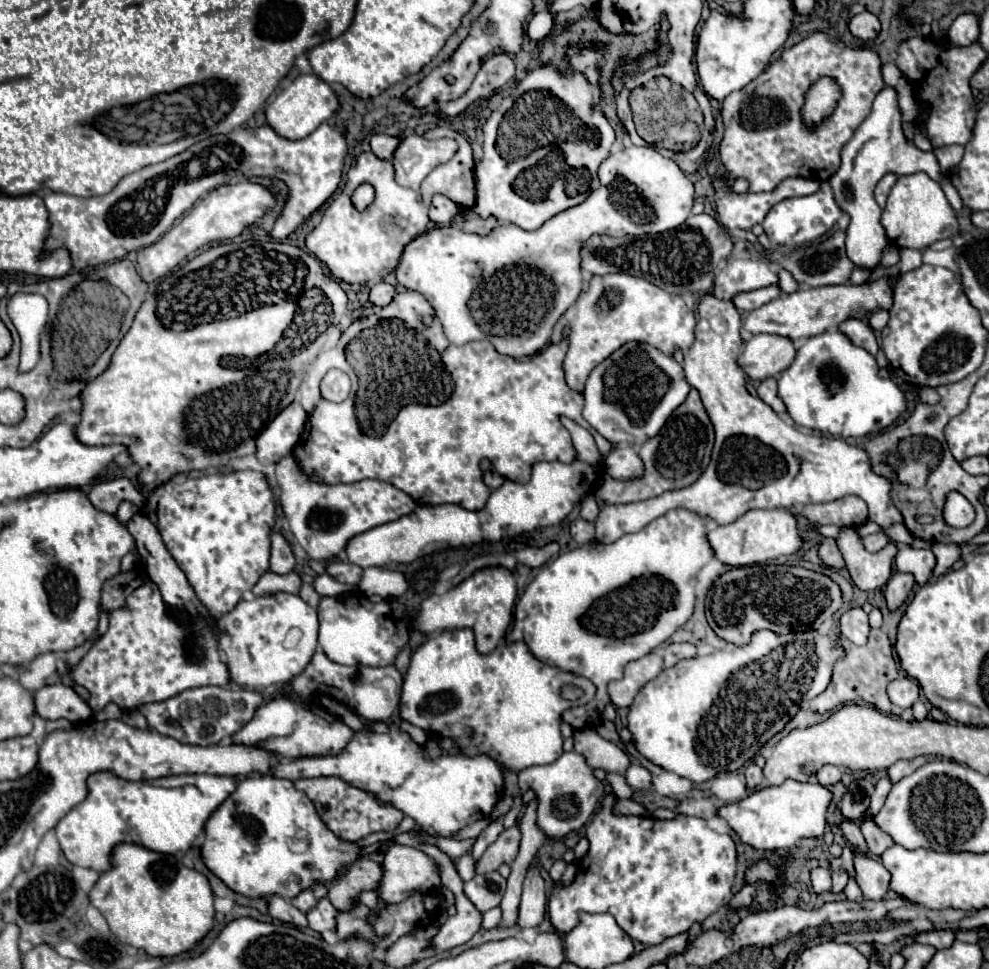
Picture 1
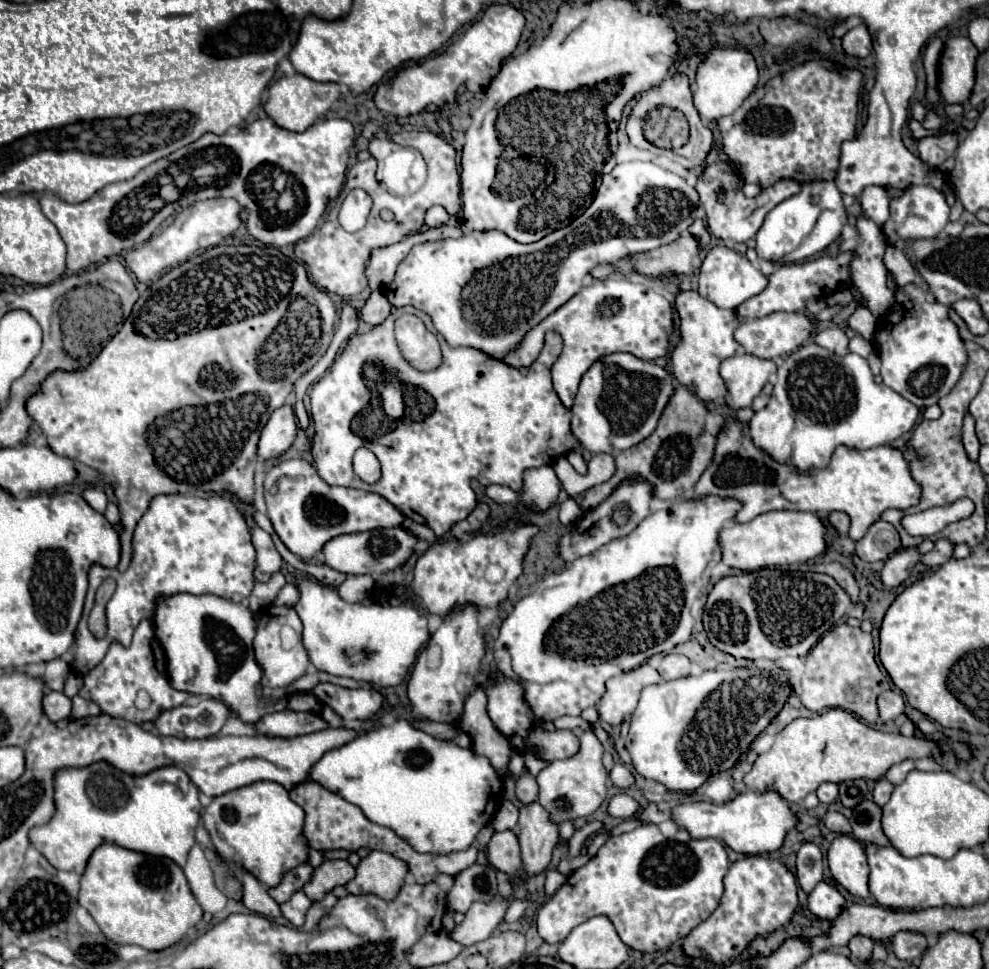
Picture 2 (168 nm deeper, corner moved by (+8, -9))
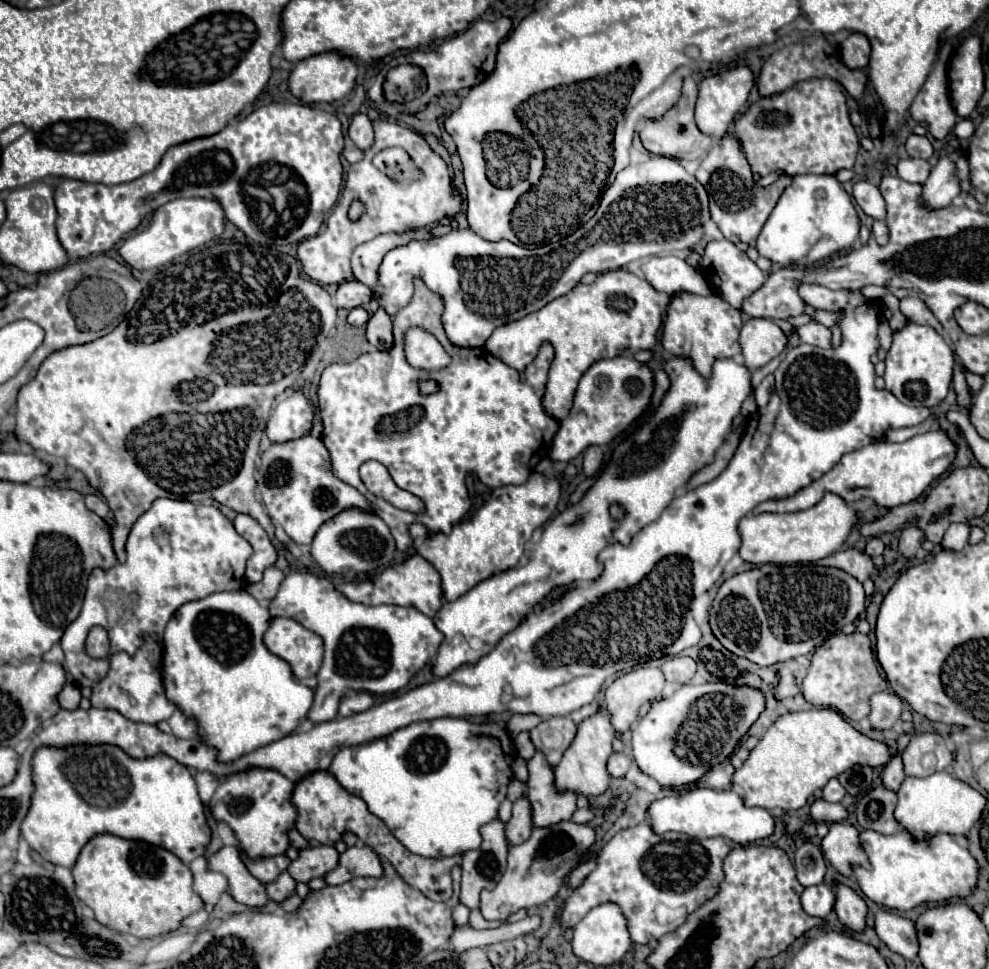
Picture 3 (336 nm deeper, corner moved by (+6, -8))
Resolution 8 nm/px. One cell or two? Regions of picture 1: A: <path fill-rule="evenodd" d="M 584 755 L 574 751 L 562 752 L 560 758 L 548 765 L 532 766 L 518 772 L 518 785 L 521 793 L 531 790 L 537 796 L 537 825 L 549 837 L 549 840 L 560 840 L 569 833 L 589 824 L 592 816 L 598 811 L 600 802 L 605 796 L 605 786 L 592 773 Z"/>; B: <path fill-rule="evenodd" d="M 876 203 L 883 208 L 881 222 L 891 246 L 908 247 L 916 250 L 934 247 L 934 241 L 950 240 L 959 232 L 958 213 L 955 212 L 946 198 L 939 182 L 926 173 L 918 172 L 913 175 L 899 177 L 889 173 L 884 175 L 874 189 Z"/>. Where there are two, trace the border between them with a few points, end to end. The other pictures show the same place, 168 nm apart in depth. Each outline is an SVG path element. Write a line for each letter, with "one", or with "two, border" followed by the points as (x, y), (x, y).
A: one
B: two, border (899, 178), (891, 186), (884, 208)

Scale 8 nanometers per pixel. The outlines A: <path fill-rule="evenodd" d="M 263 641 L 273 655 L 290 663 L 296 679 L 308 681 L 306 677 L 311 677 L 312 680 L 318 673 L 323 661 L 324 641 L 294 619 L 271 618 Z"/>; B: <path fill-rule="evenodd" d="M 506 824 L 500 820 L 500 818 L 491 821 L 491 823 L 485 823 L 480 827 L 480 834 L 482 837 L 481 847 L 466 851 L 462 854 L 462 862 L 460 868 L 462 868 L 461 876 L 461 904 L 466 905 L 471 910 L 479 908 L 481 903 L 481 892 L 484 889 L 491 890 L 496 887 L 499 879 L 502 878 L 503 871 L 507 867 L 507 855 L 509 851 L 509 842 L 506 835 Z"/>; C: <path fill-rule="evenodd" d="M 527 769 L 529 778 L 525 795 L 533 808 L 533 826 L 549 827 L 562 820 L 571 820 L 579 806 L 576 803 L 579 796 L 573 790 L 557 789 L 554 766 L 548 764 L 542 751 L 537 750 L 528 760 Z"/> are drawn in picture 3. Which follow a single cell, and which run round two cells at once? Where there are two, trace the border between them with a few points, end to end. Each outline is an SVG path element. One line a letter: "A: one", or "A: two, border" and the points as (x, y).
A: one
B: one
C: one

